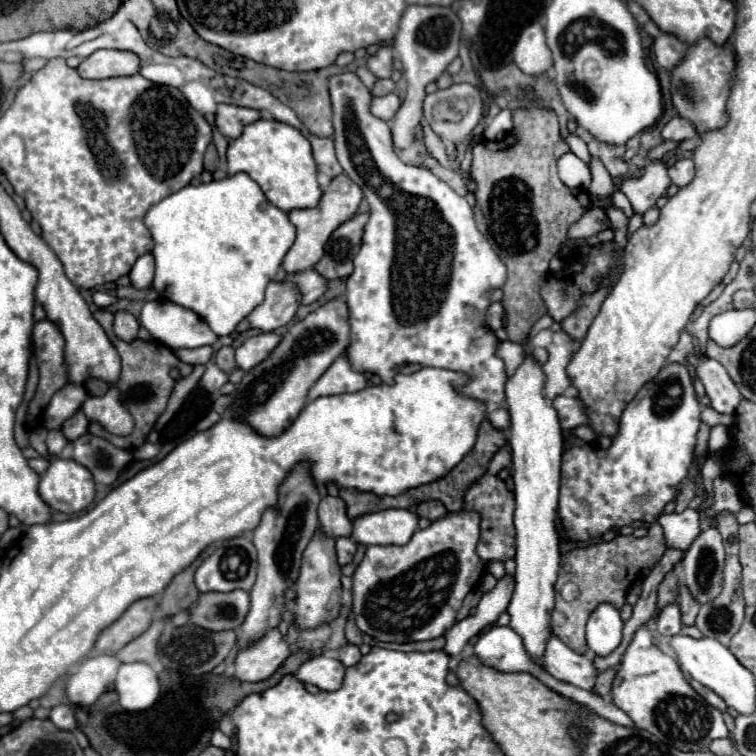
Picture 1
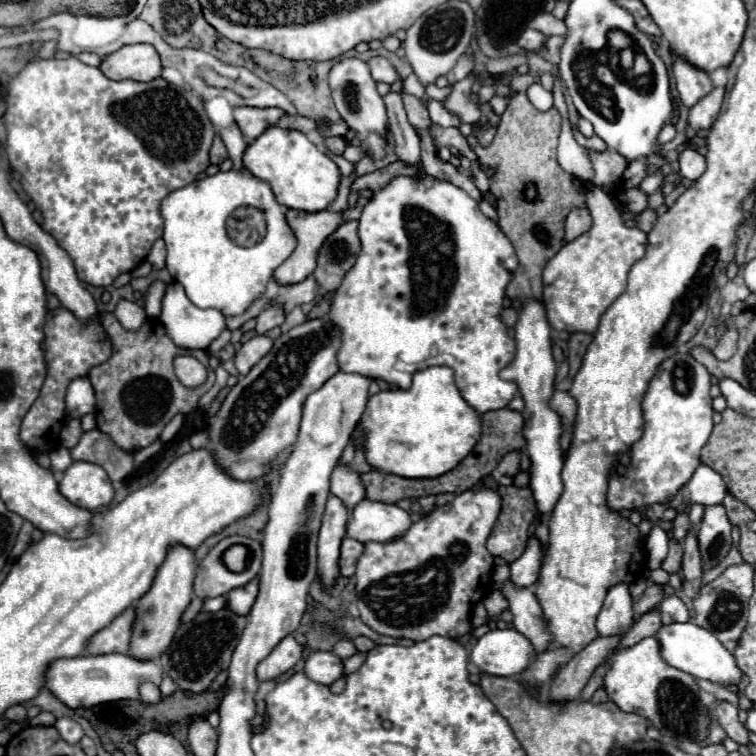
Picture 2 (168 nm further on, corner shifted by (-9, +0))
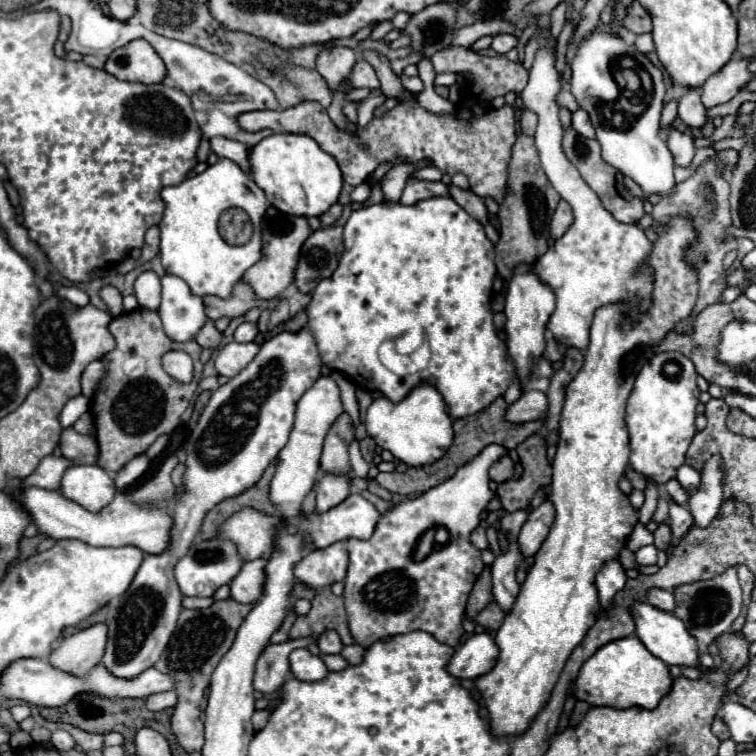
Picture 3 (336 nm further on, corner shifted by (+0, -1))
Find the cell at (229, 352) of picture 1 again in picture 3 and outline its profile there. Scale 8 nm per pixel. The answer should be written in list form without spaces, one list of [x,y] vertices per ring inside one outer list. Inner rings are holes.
[[[208,321],[208,323],[200,329],[200,333],[196,335],[196,341],[198,341],[198,345],[204,347],[204,349],[218,349],[220,343],[222,343],[222,333],[218,333],[216,327],[214,327],[214,323]]]

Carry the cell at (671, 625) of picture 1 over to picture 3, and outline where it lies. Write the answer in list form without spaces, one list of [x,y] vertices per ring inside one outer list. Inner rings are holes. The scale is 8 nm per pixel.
[[[650,589],[648,591],[648,603],[656,609],[666,611],[666,613],[672,613],[676,609],[674,595],[670,591],[662,591],[662,589]]]

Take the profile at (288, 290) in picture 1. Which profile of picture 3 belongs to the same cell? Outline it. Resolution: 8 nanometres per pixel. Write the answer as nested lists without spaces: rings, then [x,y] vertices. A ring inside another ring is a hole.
[[[242,323],[236,333],[234,333],[234,339],[240,341],[240,343],[250,343],[254,341],[254,337],[258,335],[258,325],[256,323]]]

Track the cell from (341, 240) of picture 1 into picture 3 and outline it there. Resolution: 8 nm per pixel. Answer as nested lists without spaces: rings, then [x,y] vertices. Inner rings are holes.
[[[338,225],[322,227],[314,231],[302,245],[300,261],[296,267],[296,285],[302,293],[312,293],[312,289],[334,273],[344,251],[342,229]]]

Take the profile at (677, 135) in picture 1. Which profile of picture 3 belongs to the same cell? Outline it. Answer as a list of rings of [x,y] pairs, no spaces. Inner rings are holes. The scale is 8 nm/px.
[[[730,59],[716,75],[702,85],[702,103],[706,109],[728,103],[754,75],[746,69],[746,61]]]

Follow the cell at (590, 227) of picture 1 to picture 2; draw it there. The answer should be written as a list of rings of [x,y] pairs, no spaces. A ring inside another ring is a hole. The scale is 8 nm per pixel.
[[[573,208],[565,220],[565,240],[571,242],[591,228],[591,216],[587,208]]]

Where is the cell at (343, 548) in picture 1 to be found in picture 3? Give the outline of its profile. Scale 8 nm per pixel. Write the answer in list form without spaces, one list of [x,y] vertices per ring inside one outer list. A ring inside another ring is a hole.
[[[338,541],[326,549],[316,549],[302,557],[302,561],[294,567],[294,575],[308,587],[320,589],[336,581],[344,581],[346,567],[348,567],[346,541]]]

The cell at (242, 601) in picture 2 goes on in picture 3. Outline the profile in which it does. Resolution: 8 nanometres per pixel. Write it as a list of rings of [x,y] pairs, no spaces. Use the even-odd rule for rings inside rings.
[[[254,559],[244,563],[238,577],[234,577],[230,583],[230,597],[234,601],[248,605],[260,599],[264,585],[264,565],[266,559]]]

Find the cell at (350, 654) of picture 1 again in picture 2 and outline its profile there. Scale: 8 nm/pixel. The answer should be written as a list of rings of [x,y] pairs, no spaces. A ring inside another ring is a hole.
[[[339,640],[335,646],[333,646],[333,652],[339,656],[339,658],[349,658],[357,652],[355,644],[351,640]]]

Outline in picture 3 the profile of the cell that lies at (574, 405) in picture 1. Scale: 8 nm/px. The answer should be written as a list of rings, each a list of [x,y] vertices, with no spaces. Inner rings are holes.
[[[524,391],[522,397],[506,411],[506,419],[514,423],[526,423],[548,417],[548,397],[542,391]]]

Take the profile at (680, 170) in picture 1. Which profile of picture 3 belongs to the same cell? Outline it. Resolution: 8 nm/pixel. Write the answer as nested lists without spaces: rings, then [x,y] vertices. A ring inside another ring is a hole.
[[[672,131],[670,137],[668,137],[668,149],[670,153],[674,155],[674,163],[678,167],[688,167],[692,163],[692,157],[694,157],[694,139],[686,133],[680,133],[680,131]]]

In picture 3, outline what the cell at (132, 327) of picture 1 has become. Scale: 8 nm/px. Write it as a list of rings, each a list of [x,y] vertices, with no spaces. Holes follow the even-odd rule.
[[[112,285],[104,287],[104,289],[100,291],[100,297],[102,297],[102,301],[108,305],[108,313],[110,313],[112,317],[118,317],[118,315],[124,313],[122,295],[120,295],[120,291],[118,291],[116,287],[112,287]]]

